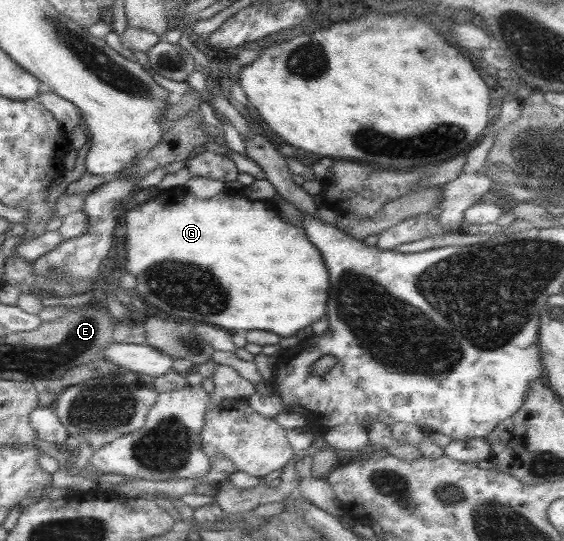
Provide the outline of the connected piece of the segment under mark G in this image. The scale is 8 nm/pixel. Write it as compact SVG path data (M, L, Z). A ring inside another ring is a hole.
M227 190L204 199L185 194L181 202L173 201L169 204L158 204L157 201L150 198L125 213L123 228L125 228L125 266L123 266L123 270L135 276L134 288L130 293L143 302L151 304L153 308L165 312L165 315L211 324L211 326L217 326L217 328L229 332L267 330L267 332L273 332L282 337L292 336L293 332L301 330L303 326L309 326L311 322L315 322L317 318L321 318L325 314L325 300L327 300L327 292L329 292L329 283L327 269L319 251L307 240L301 227L283 222L276 209L269 208L269 205L263 200L254 201L243 194L233 194Z

